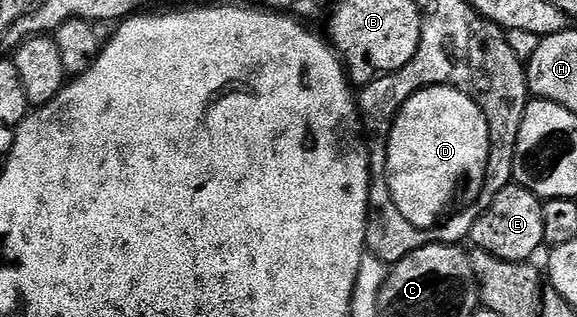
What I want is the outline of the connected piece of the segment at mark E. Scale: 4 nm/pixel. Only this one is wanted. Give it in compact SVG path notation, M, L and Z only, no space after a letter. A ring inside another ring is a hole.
M509 184L494 196L490 208L481 210L478 220L472 229L470 239L471 245L476 245L477 251L485 254L491 254L493 258L504 264L524 264L536 254L536 249L544 246L544 237L542 236L542 202L536 195L530 193L525 186Z

